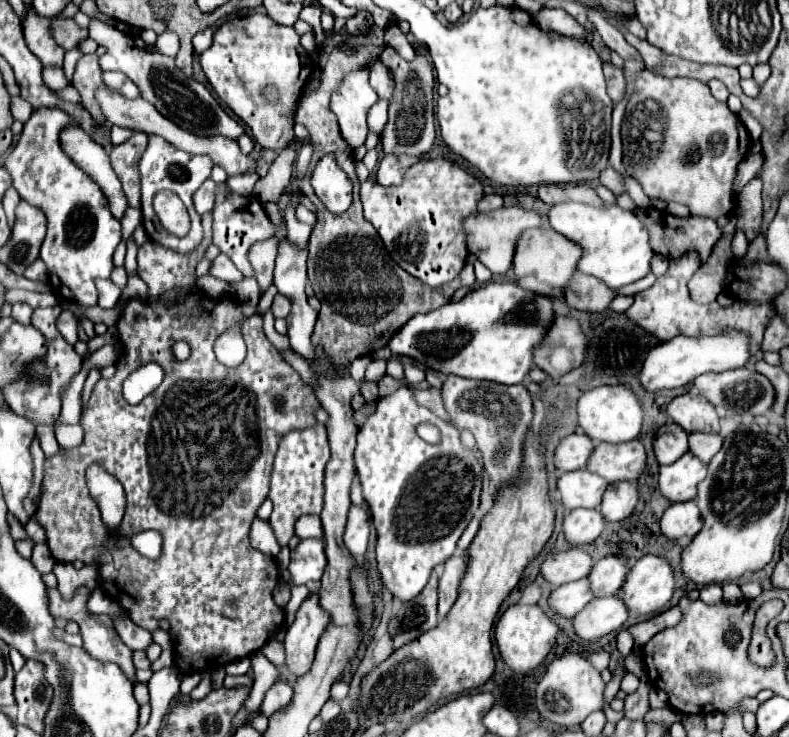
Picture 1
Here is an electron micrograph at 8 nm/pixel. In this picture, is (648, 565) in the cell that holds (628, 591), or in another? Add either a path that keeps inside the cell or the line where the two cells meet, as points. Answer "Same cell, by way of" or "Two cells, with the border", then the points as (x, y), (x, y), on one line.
Same cell, by way of (637, 578)

